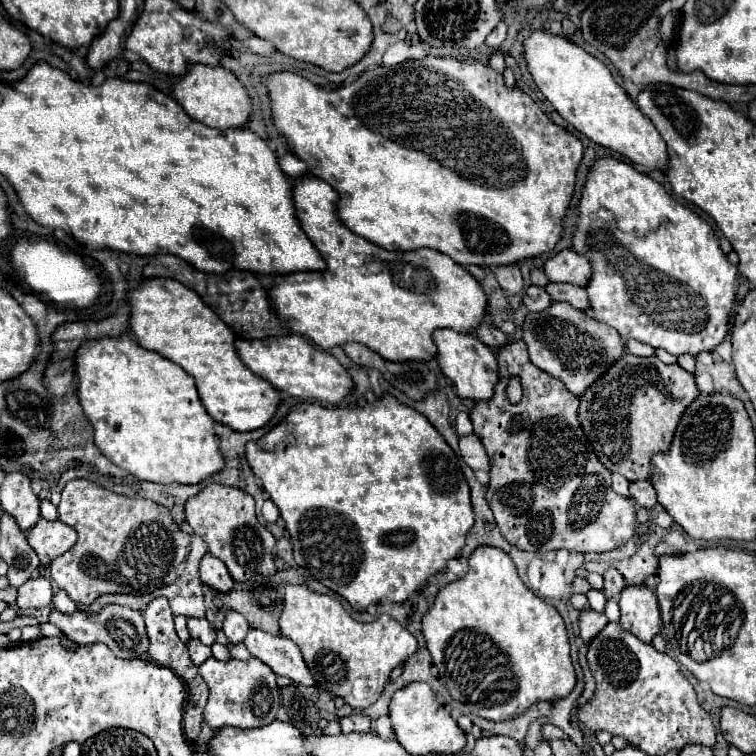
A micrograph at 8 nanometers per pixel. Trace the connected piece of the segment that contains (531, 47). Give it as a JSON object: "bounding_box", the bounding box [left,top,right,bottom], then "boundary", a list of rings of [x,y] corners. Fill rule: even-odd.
{"bounding_box":[523,29,667,169],"boundary":[[[541,29],[531,31],[531,35],[523,41],[523,59],[537,89],[579,133],[589,137],[593,143],[609,147],[631,159],[633,163],[641,163],[649,169],[665,169],[667,153],[661,135],[653,123],[641,115],[637,103],[631,101],[629,95],[615,83],[607,65],[573,41]]]}

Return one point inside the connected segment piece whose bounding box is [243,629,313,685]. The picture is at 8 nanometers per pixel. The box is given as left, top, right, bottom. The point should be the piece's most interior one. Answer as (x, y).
(281, 654)

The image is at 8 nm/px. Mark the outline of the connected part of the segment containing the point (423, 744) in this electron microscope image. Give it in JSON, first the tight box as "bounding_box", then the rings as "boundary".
{"bounding_box":[389,683,465,755],"boundary":[[[407,683],[399,691],[395,691],[391,705],[389,705],[389,717],[393,725],[393,733],[397,741],[407,749],[407,753],[413,755],[431,755],[431,753],[445,753],[445,755],[457,755],[465,747],[465,733],[457,725],[457,721],[451,717],[451,713],[435,699],[435,693],[427,683]]]}

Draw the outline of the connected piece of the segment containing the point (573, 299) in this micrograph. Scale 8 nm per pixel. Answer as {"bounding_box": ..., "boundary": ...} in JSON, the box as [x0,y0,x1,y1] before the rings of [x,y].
{"bounding_box":[545,283,589,311],"boundary":[[[549,283],[545,285],[545,291],[551,295],[553,301],[565,301],[571,303],[573,307],[587,311],[589,309],[589,301],[587,301],[587,293],[583,287],[579,285],[561,285],[561,283]]]}

